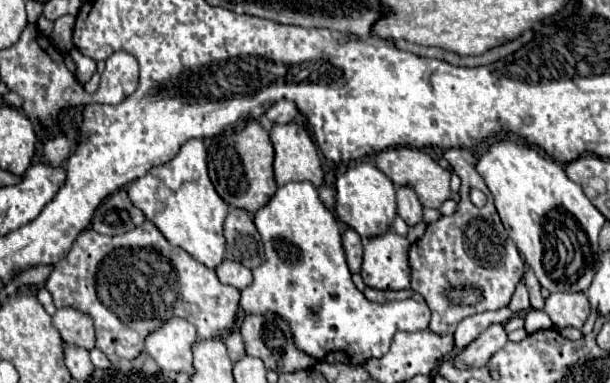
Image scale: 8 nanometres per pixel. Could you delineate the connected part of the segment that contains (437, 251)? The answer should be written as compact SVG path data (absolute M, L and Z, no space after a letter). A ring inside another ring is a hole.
M449 149L445 151L443 157L451 163L453 171L461 179L461 189L459 189L461 203L455 215L439 217L435 223L427 225L425 235L419 241L415 241L409 249L409 265L411 265L411 289L421 293L431 309L429 329L435 333L453 333L461 319L509 305L515 285L523 277L525 265L515 243L507 237L507 231L501 225L501 219L495 211L493 197L489 195L485 181L475 171L473 155L465 149ZM473 187L481 189L487 197L487 203L481 209L477 209L469 201L469 191ZM463 279L489 279L489 295L485 293L485 297L479 303L467 307L451 303L447 291L457 285L463 285L465 283Z

